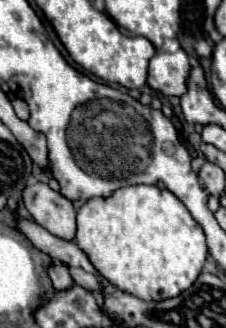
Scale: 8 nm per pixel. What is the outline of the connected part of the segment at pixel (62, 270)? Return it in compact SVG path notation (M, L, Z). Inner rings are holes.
M52 262L48 268L48 276L50 276L56 290L68 290L74 284L72 276L68 274L68 266L62 262Z

